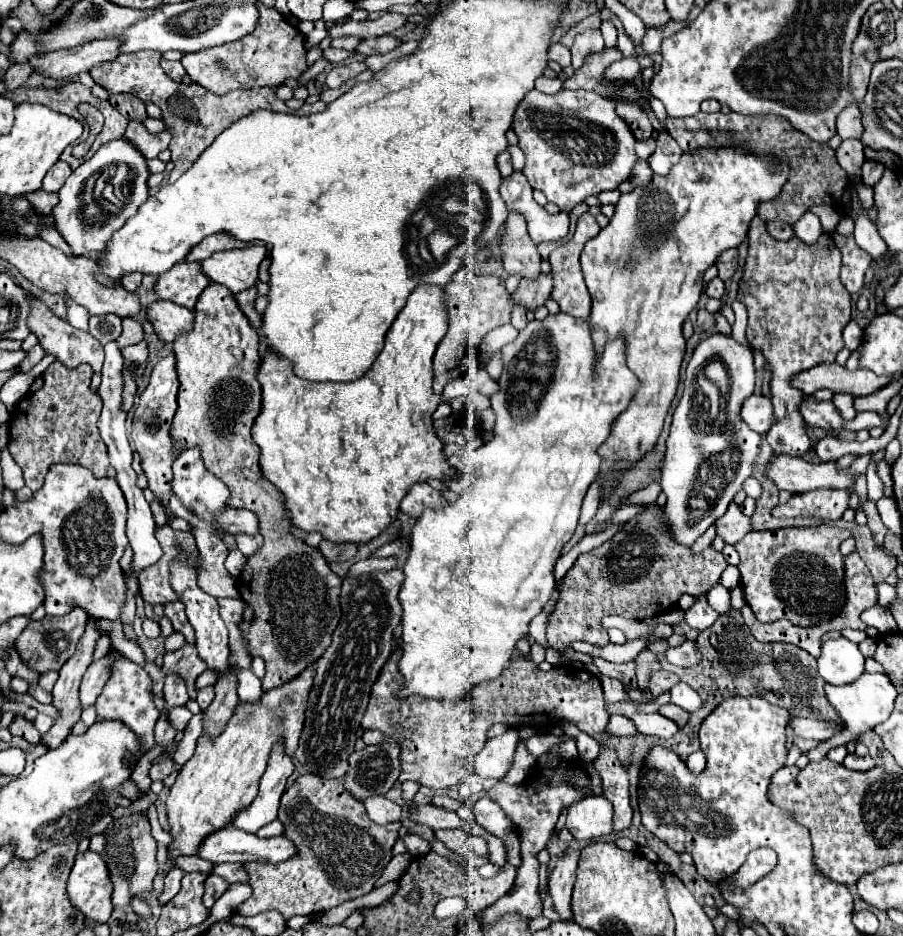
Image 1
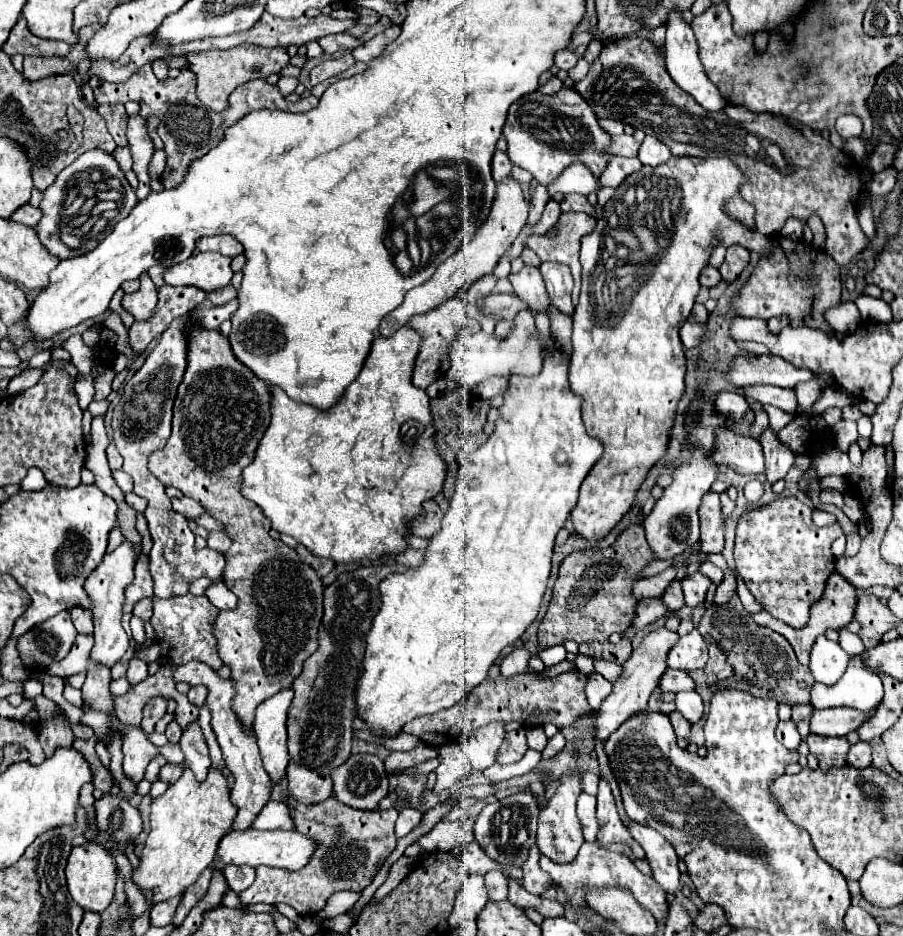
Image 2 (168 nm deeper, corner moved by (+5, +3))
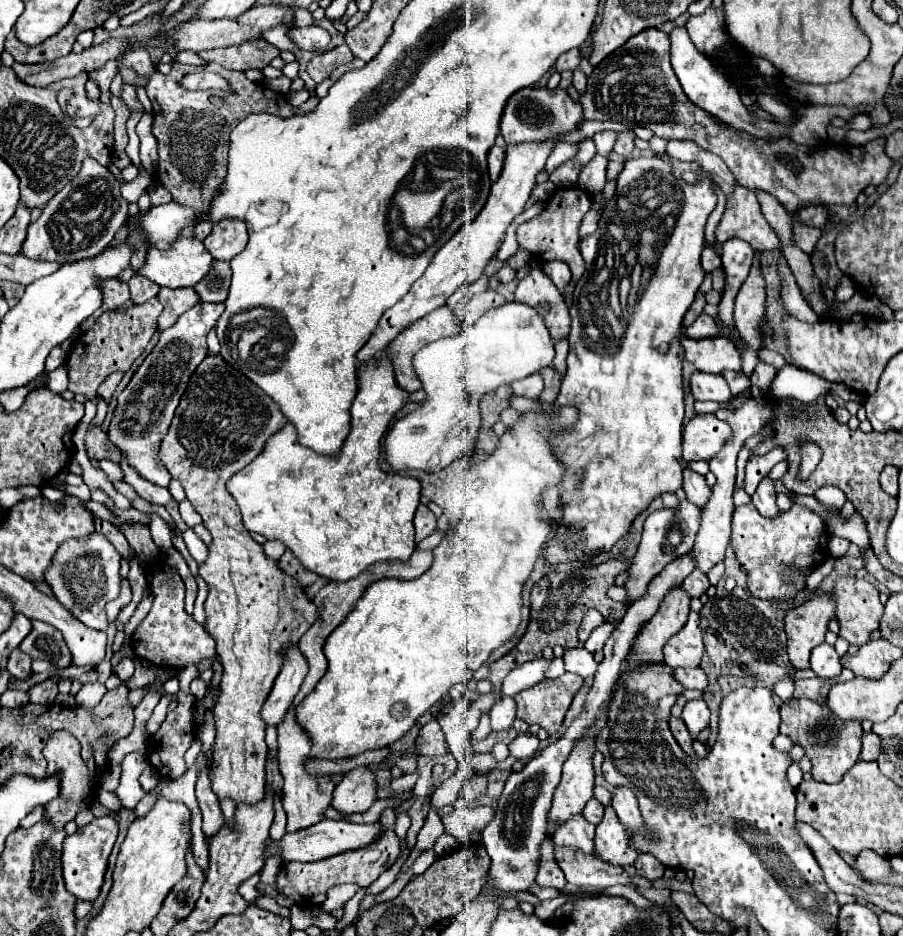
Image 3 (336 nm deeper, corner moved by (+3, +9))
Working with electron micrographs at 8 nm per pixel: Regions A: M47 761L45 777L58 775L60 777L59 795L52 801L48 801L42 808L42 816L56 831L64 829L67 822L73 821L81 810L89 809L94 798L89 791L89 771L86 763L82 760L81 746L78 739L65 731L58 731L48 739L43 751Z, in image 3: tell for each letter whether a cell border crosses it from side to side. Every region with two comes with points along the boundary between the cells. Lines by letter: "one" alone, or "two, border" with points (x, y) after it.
A: one

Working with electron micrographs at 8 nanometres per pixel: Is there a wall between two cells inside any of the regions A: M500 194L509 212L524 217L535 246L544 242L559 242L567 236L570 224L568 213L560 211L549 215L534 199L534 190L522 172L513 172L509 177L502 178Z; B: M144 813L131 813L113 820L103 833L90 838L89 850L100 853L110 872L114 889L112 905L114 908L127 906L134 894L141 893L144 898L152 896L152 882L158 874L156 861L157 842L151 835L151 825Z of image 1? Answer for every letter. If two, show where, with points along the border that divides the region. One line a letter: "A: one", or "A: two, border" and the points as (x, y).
A: one
B: one

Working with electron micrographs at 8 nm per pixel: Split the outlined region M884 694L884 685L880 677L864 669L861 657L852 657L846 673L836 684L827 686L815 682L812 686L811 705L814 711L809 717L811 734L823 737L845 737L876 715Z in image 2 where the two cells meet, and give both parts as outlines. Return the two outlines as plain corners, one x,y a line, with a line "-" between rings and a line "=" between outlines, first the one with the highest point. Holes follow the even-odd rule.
859,656
852,657
846,673
836,684
827,686
815,682
811,688
811,705
814,709
827,709
835,707
847,707
857,710
863,717
873,718
879,710
884,698
884,685
880,677
864,669
862,659
=
847,707
814,709
809,717
811,734
823,737
845,737
856,730
862,723
869,721
857,710

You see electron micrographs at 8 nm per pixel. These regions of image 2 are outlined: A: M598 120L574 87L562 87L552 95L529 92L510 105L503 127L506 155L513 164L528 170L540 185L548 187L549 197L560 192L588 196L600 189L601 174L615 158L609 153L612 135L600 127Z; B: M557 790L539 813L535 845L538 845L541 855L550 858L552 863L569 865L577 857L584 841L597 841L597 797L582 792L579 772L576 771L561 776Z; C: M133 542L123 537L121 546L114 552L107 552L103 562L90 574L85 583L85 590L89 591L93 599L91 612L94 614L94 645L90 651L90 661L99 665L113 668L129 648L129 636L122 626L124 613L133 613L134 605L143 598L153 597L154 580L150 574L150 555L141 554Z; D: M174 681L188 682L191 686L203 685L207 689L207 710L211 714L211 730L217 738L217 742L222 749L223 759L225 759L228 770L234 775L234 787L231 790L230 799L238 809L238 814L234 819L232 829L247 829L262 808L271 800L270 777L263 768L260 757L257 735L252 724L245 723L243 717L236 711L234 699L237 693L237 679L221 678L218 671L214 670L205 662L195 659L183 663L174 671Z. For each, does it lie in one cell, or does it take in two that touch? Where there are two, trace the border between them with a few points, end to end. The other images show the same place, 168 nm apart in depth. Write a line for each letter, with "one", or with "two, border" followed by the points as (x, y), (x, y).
A: two, border (599, 178), (580, 161), (575, 161), (570, 163), (546, 186)
B: two, border (582, 792), (576, 799), (576, 817), (581, 825), (582, 837), (585, 840)
C: two, border (140, 553), (135, 562), (133, 579), (125, 587), (123, 601), (123, 610), (125, 612)
D: one

